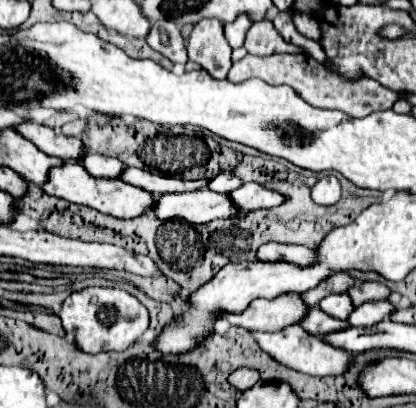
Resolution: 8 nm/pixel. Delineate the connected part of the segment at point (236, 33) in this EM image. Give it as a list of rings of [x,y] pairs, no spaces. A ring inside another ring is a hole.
[[[239,16],[235,22],[225,24],[225,36],[227,36],[231,48],[241,48],[243,46],[243,40],[245,40],[245,34],[247,34],[249,26],[251,26],[251,20],[247,16]]]

